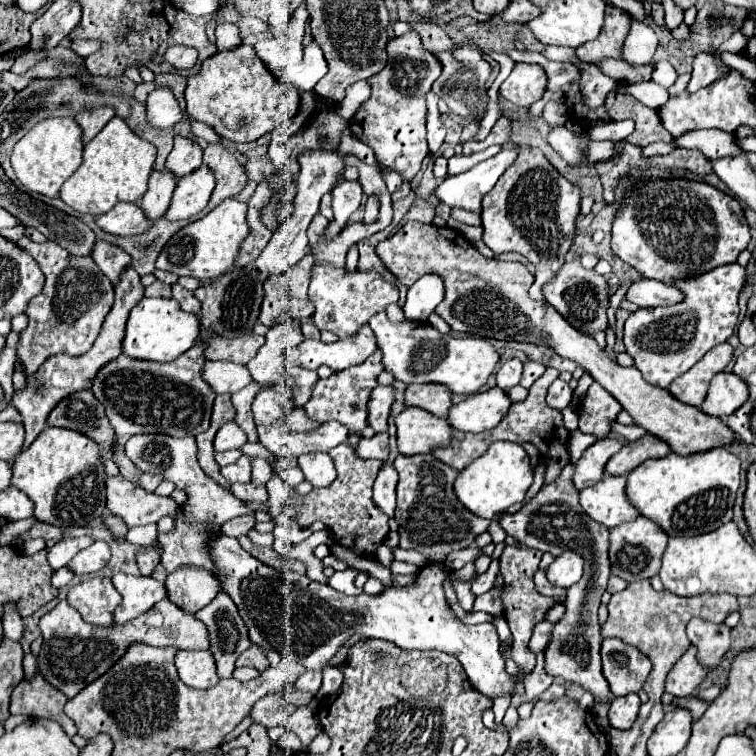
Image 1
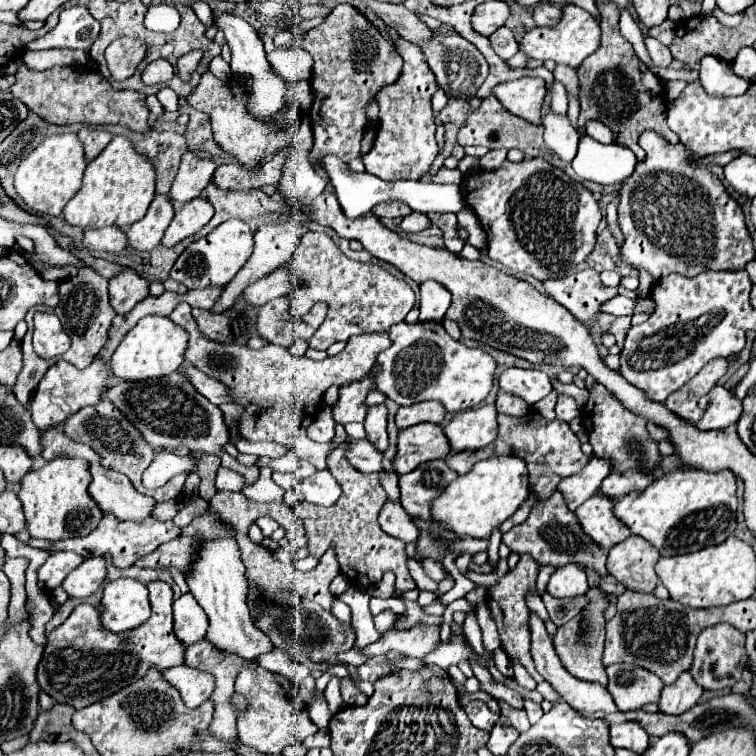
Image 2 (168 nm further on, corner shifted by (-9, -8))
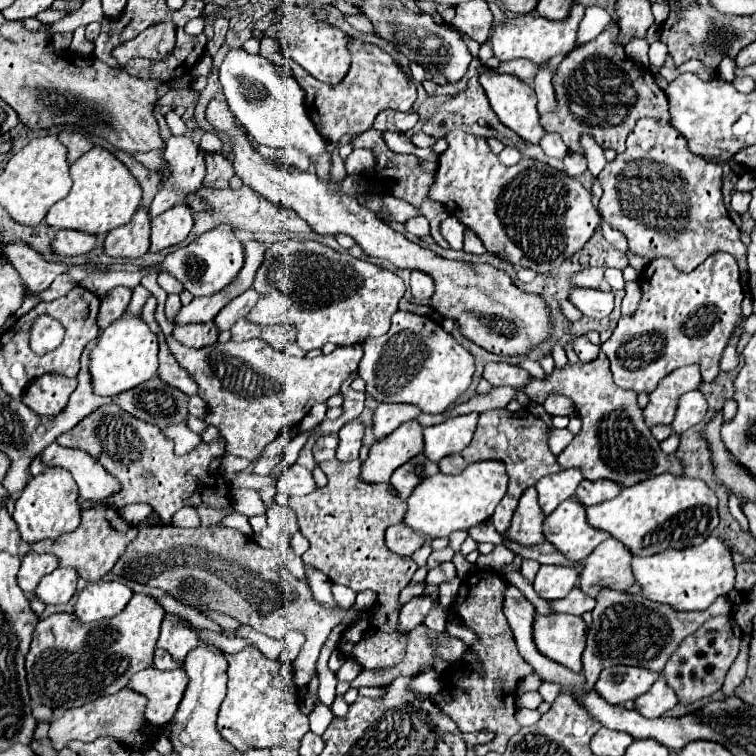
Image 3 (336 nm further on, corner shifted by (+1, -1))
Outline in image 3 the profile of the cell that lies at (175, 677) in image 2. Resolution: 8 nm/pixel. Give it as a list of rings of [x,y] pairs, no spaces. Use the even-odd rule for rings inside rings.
[[[146,668],[140,670],[136,676],[132,676],[126,688],[134,690],[136,694],[142,694],[148,700],[144,718],[146,722],[158,726],[162,734],[162,728],[172,718],[180,698],[184,696],[186,684],[188,684],[188,676],[184,674],[182,668],[170,672]]]

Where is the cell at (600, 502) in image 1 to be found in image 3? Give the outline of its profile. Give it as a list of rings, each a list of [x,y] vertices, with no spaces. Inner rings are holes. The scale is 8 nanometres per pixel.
[[[566,500],[544,520],[544,538],[570,562],[582,562],[610,534],[588,526],[584,506]]]

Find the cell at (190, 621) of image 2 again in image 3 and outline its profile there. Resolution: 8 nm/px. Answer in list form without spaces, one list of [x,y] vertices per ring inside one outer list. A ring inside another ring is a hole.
[[[166,614],[160,628],[158,648],[164,648],[176,662],[184,662],[186,654],[198,646],[198,634],[186,626],[180,624],[180,618],[174,614]]]

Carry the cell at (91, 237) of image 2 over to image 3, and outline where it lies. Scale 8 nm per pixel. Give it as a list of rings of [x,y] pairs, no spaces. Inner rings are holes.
[[[58,230],[56,238],[52,240],[52,252],[60,258],[80,256],[90,252],[96,246],[96,240],[98,238],[92,234],[82,234],[76,230]]]

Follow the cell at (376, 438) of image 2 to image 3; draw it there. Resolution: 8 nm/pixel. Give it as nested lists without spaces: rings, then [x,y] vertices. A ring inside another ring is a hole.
[[[352,420],[340,430],[340,444],[336,450],[338,462],[350,462],[358,458],[362,446],[362,434],[364,434],[364,424],[360,420]]]

